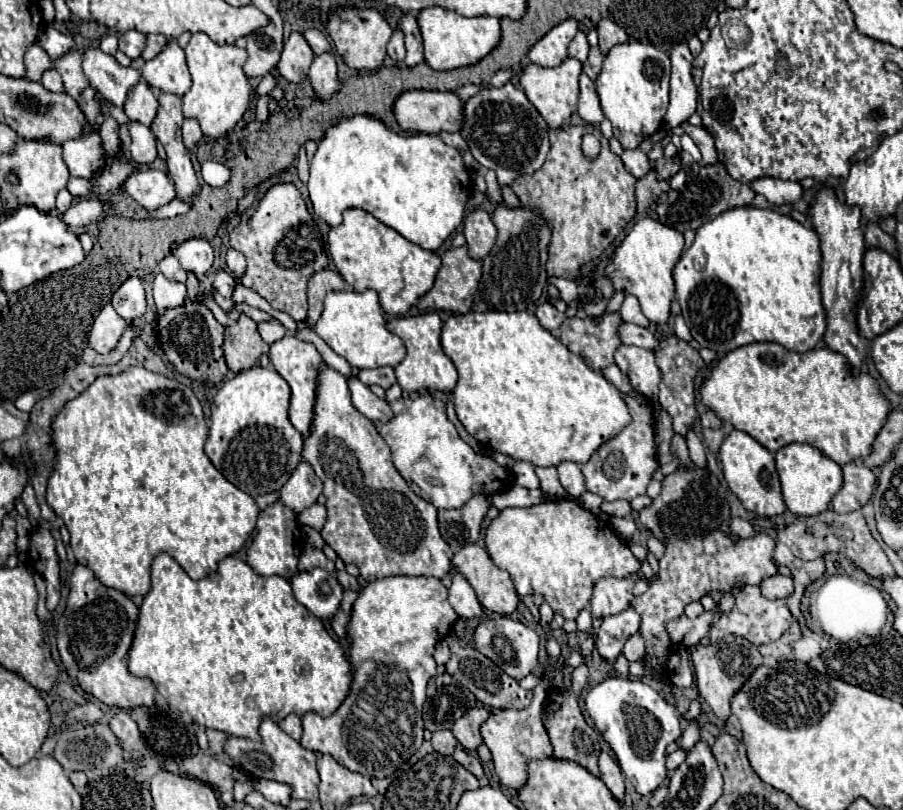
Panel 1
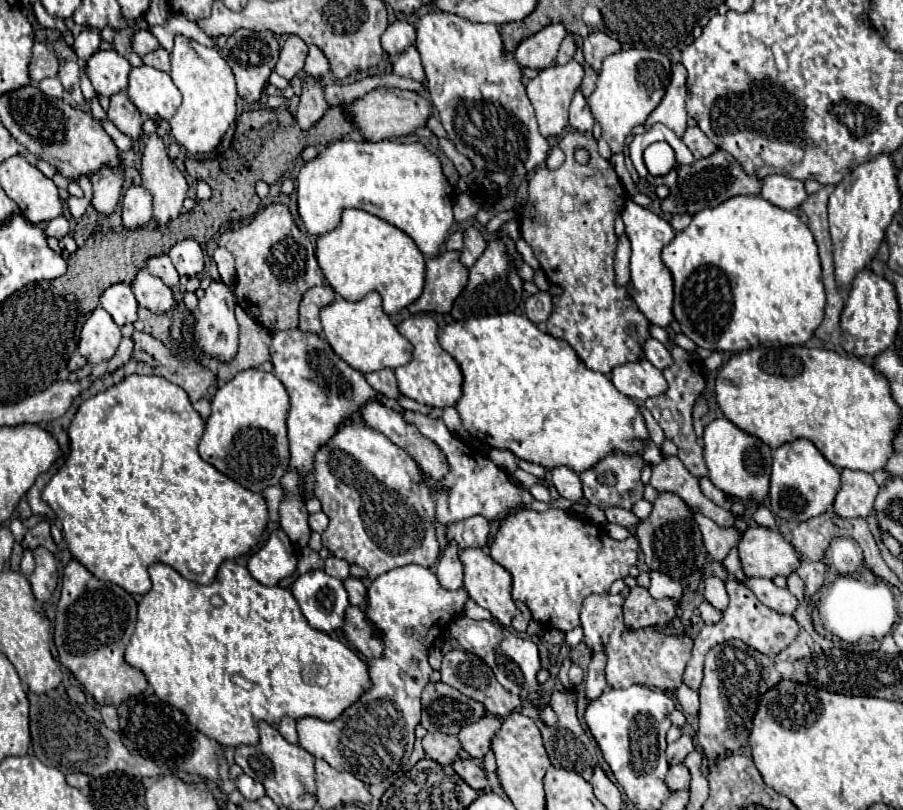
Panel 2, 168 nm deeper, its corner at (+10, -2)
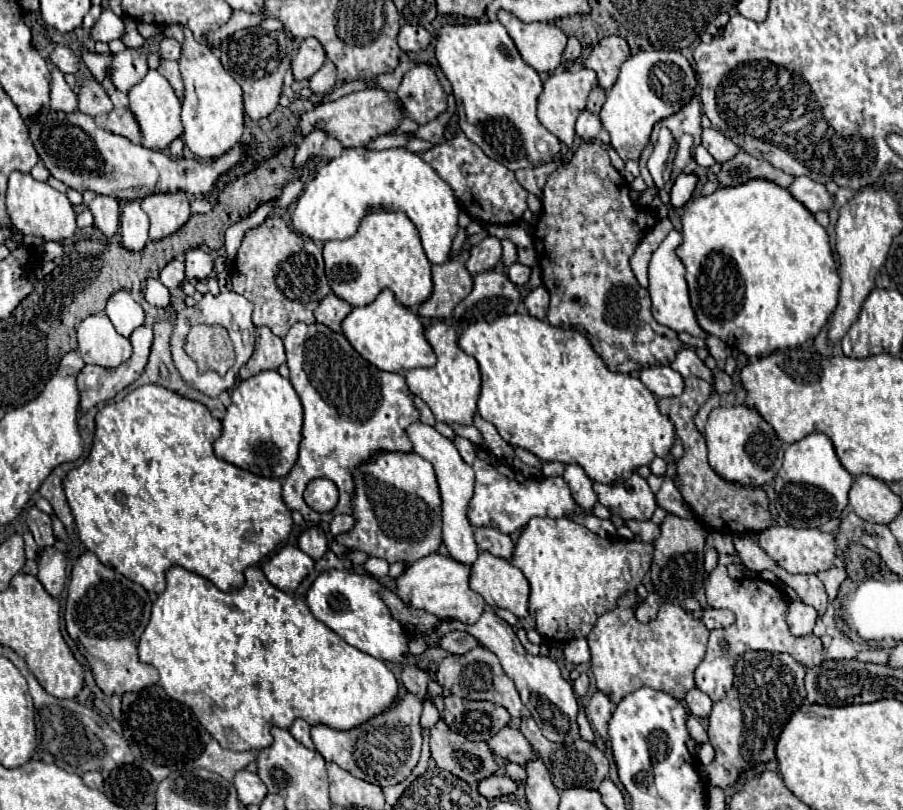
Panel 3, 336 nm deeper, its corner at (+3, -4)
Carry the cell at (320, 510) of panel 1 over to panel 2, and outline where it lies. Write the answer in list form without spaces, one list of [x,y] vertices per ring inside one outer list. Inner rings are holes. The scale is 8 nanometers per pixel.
[[[313,513],[313,515],[309,515],[309,527],[311,527],[311,531],[317,531],[317,533],[323,533],[325,531],[325,527],[327,527],[327,523],[329,523],[329,519],[327,519],[327,515],[325,513]]]

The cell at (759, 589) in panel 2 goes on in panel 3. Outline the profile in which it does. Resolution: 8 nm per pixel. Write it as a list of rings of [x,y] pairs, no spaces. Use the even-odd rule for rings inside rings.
[[[794,599],[794,601],[790,601],[786,621],[788,621],[790,633],[794,637],[806,637],[806,635],[812,635],[812,629],[814,629],[814,625],[818,621],[818,613],[816,613],[814,607]]]

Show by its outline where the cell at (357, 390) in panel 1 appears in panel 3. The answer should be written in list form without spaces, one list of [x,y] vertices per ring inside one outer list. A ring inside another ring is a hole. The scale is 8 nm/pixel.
[[[412,423],[408,427],[408,437],[414,445],[414,453],[418,453],[426,461],[430,461],[436,471],[440,493],[442,493],[442,523],[444,523],[442,539],[444,539],[444,545],[448,549],[450,557],[454,557],[456,561],[460,561],[464,565],[472,565],[478,557],[478,549],[476,549],[476,541],[474,541],[474,527],[470,525],[466,513],[468,513],[468,503],[474,493],[474,469],[460,457],[456,445],[450,439],[446,439],[444,435],[440,435],[430,425]]]

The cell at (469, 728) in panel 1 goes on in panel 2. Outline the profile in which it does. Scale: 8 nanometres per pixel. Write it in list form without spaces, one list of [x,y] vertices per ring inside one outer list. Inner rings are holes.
[[[485,715],[485,719],[479,719],[477,723],[471,723],[469,727],[463,727],[457,733],[461,749],[465,753],[469,753],[471,757],[483,759],[483,755],[491,749],[489,741],[499,727],[501,727],[501,721],[495,715]]]

